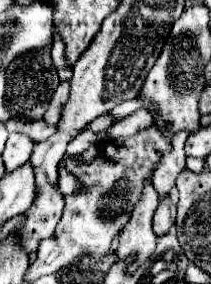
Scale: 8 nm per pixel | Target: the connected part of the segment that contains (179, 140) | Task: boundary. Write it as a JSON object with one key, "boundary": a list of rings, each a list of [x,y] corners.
{"boundary":[[[180,132],[174,136],[172,152],[162,156],[158,168],[152,174],[152,184],[154,184],[154,190],[158,192],[160,198],[170,194],[170,190],[176,186],[178,172],[182,172],[182,168],[186,168],[186,154],[184,154],[186,138],[188,138],[186,132]]]}

